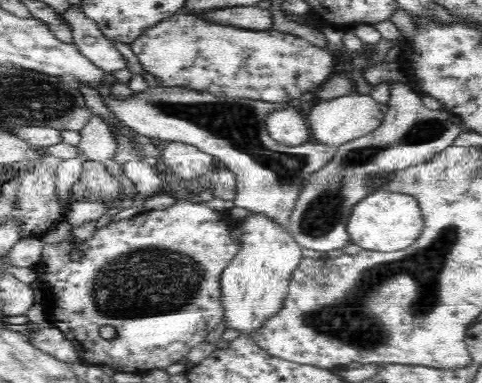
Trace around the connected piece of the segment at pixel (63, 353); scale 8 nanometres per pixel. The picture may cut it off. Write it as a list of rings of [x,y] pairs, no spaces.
[[[29,321],[27,326],[32,326],[34,333],[27,334],[25,332],[25,335],[28,335],[26,339],[41,352],[50,354],[57,360],[62,360],[66,363],[74,363],[80,360],[71,342],[65,338],[65,335],[57,327],[52,324],[48,327],[40,326],[32,321]]]

